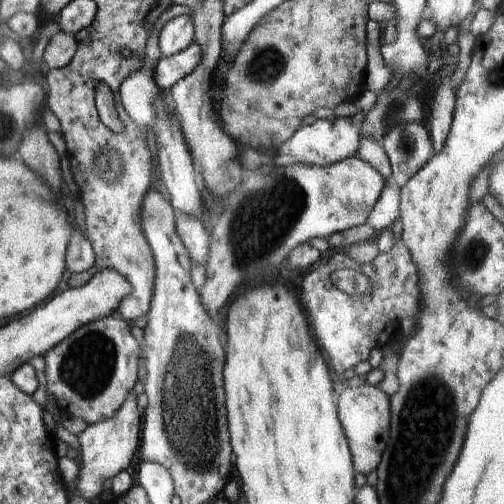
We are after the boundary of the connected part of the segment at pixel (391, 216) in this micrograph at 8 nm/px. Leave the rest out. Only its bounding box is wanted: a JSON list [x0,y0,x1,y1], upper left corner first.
[366,177,400,232]

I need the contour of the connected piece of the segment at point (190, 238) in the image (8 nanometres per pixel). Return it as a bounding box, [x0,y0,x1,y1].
[175,212,210,267]

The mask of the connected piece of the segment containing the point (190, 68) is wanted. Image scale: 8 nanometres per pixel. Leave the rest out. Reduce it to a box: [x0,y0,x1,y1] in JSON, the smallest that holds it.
[153,41,201,89]

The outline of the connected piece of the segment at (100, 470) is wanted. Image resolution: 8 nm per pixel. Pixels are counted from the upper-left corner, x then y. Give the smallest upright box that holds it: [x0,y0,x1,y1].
[72,390,142,503]

